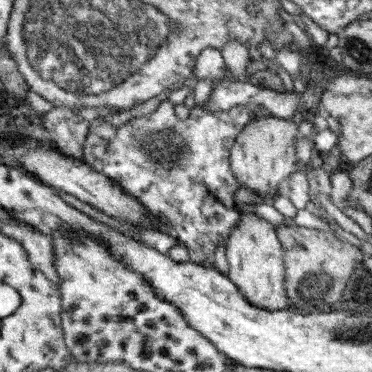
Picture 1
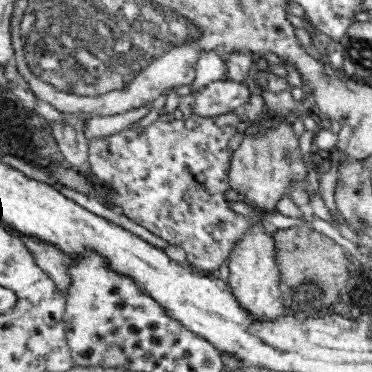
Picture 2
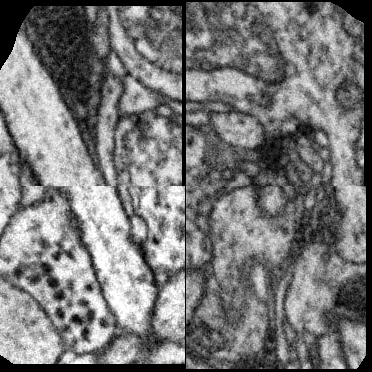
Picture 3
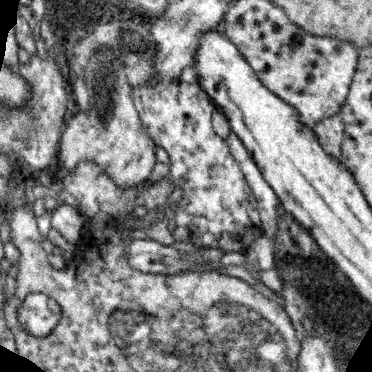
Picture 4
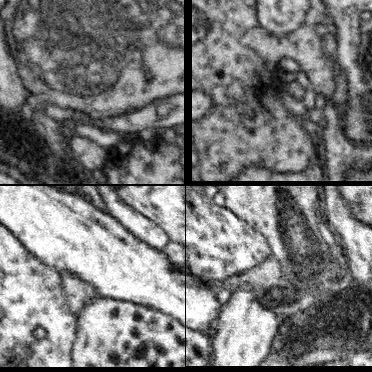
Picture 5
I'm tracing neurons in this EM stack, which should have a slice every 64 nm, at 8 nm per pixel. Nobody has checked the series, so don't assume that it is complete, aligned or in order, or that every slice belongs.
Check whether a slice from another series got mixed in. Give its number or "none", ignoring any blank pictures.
none

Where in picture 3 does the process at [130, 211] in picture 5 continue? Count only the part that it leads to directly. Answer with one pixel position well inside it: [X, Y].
[114, 90]

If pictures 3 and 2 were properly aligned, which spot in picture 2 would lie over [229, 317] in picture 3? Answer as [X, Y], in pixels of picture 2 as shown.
[303, 269]

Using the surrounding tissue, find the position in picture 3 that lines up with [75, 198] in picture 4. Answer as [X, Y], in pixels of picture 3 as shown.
[291, 195]

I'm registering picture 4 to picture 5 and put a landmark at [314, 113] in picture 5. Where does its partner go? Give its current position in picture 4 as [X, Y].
[47, 202]

